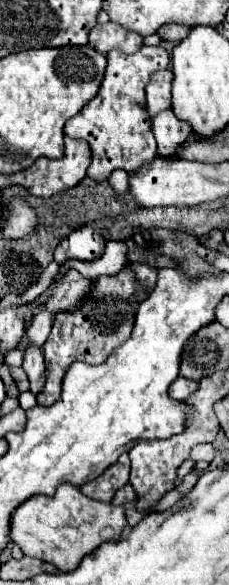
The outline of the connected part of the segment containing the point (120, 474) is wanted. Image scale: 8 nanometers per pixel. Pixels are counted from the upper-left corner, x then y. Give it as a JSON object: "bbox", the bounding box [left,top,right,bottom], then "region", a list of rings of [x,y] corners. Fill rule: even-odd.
{"bbox":[81,454,129,502],"region":[[[123,454],[113,466],[109,466],[99,478],[95,478],[95,482],[83,484],[81,492],[89,498],[111,502],[115,492],[127,482],[129,482],[129,456]]]}

